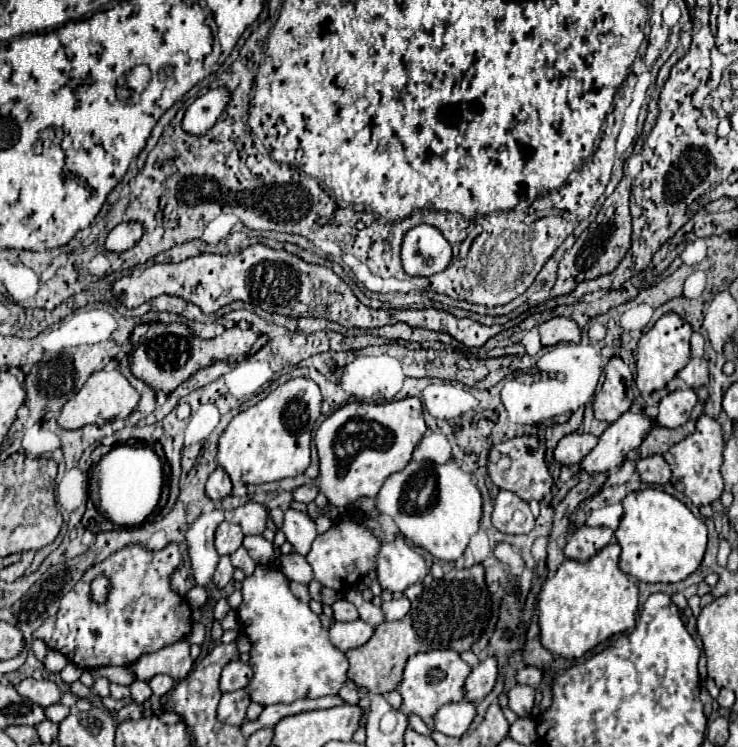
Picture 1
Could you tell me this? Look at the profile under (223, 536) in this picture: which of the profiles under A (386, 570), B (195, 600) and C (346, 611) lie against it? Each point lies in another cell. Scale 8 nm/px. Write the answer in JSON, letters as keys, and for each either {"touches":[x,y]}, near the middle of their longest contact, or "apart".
{"A":"apart","B":"apart","C":"apart"}

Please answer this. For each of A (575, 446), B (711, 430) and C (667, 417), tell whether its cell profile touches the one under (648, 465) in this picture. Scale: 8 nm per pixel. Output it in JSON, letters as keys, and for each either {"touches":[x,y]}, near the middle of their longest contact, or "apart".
{"A":"apart","B":{"touches":[669,466]},"C":"apart"}

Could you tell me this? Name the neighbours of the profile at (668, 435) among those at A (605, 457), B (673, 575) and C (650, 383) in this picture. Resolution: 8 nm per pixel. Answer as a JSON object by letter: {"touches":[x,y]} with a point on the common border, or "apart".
{"A":{"touches":[646,436]},"B":"apart","C":"apart"}

